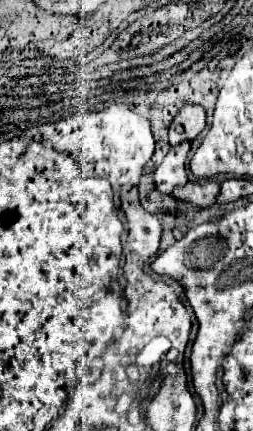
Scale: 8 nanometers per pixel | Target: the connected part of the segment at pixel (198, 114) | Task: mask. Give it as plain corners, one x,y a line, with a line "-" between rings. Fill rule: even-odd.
184,104
178,116
170,126
170,146
176,146
184,140
196,140
198,134
206,128
206,112
198,104

